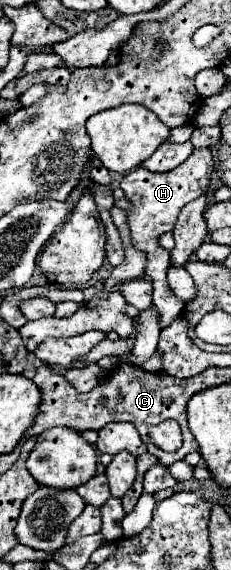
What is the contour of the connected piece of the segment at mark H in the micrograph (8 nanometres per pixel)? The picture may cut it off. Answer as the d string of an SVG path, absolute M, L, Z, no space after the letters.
M204 147L204 149L194 149L192 155L172 171L152 173L152 171L138 167L138 169L130 171L120 183L122 191L126 193L126 199L132 203L132 209L126 209L132 245L138 251L146 253L146 269L144 271L146 271L146 277L154 285L154 305L160 311L162 327L166 327L166 323L170 323L176 315L180 315L180 311L184 309L184 303L178 303L174 299L174 293L170 293L170 287L166 287L168 285L166 271L170 265L170 255L168 255L168 251L164 251L160 247L158 237L162 233L174 229L176 217L186 203L190 203L192 199L198 199L200 195L204 195L208 191L212 171L214 171L214 157L212 157L210 149Z

